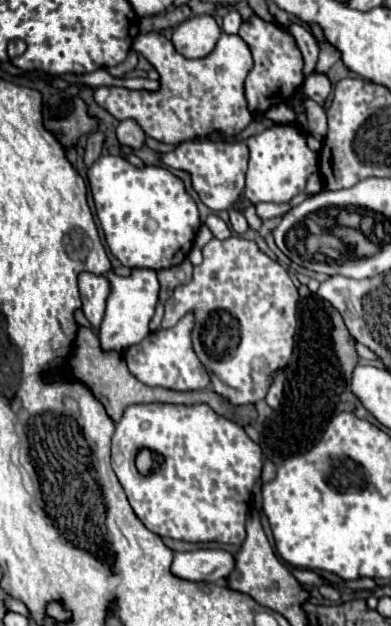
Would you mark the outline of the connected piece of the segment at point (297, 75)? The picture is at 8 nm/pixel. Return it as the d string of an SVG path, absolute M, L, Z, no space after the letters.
M252 16L248 22L242 24L240 36L250 46L252 56L254 56L254 68L250 70L246 84L244 84L248 108L254 114L264 114L276 102L276 96L292 96L296 92L298 84L304 82L302 54L294 42L292 34L282 32L276 24L264 22L258 16Z

